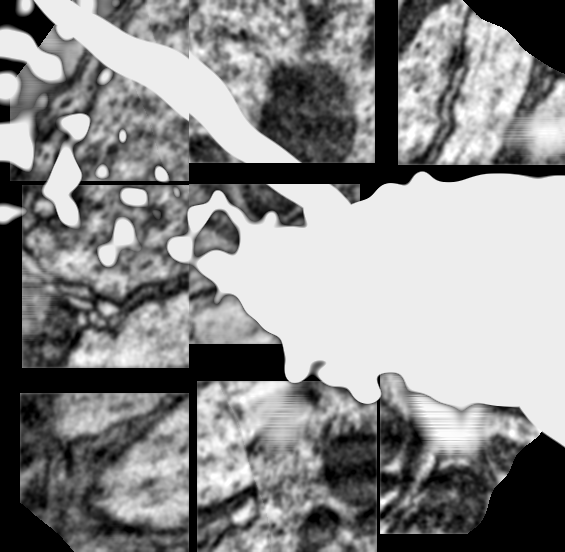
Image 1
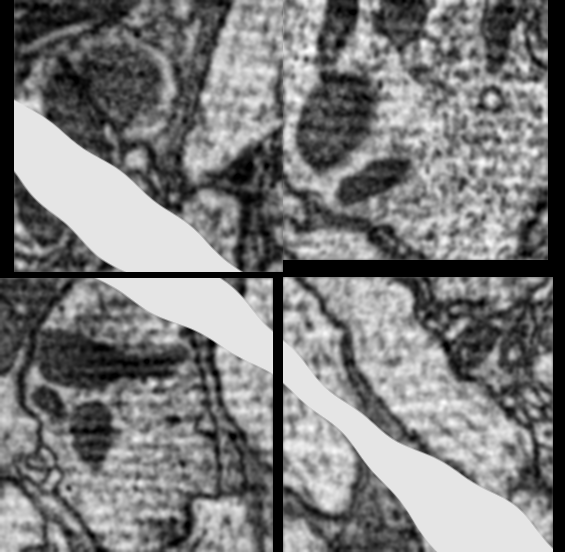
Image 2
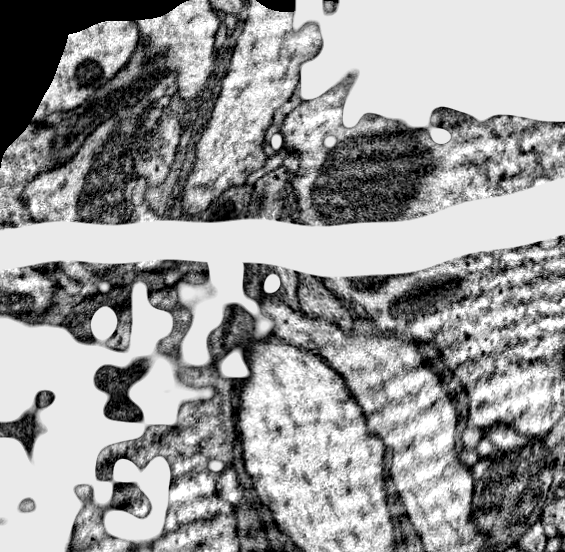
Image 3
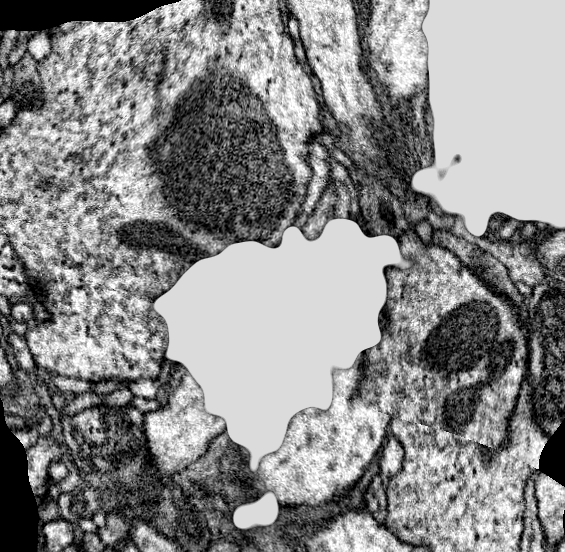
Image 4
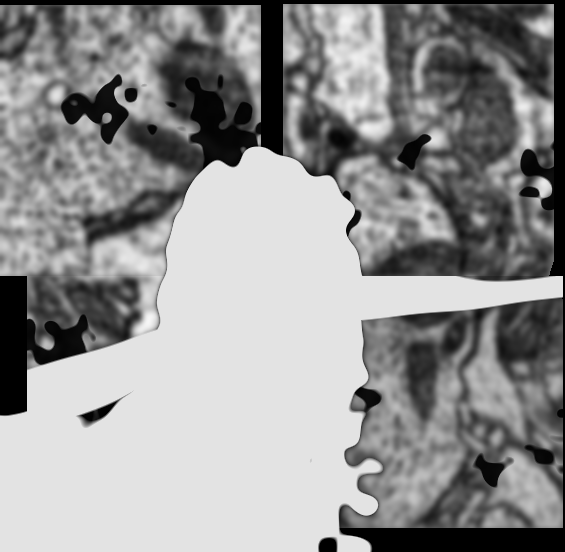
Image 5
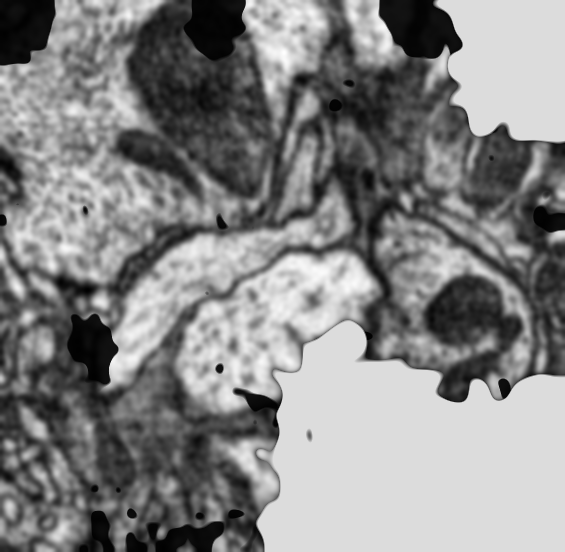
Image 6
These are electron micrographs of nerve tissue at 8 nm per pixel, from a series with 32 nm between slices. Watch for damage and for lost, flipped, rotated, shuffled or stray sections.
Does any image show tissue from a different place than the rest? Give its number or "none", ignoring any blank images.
none

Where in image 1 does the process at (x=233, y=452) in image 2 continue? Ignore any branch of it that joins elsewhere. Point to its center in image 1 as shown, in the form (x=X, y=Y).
(x=203, y=540)

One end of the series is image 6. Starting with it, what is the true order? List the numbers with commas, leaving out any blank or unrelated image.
6, 4, 1, 3, 5, 2

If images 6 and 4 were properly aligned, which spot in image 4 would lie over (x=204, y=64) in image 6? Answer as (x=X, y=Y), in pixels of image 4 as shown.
(x=238, y=148)

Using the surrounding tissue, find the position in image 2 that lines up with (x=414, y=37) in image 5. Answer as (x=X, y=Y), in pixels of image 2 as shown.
(x=173, y=48)

